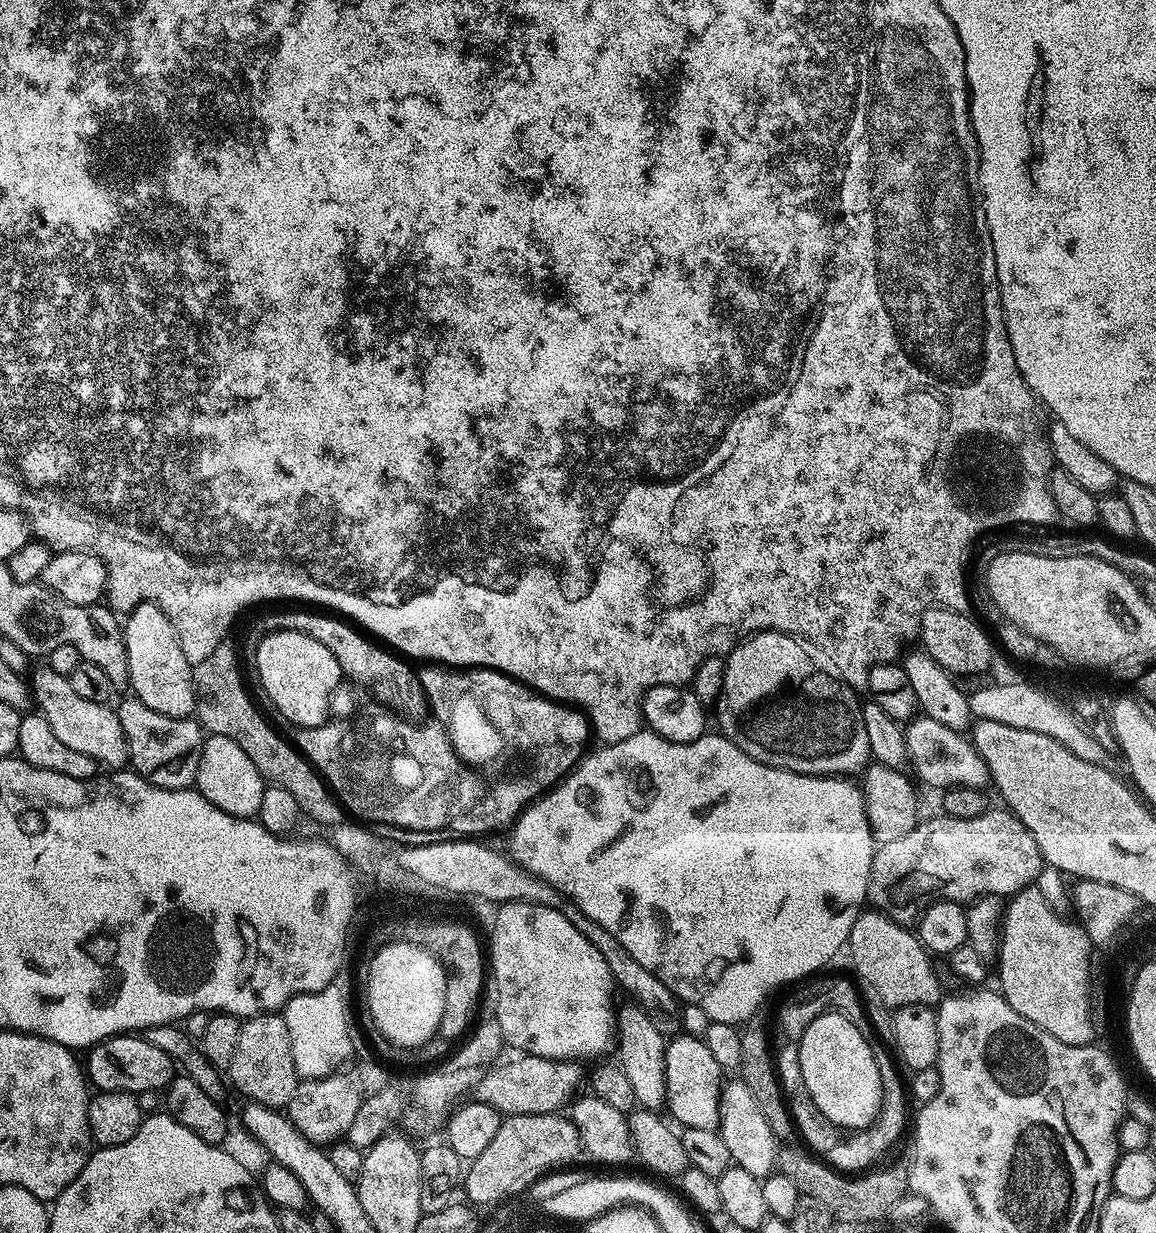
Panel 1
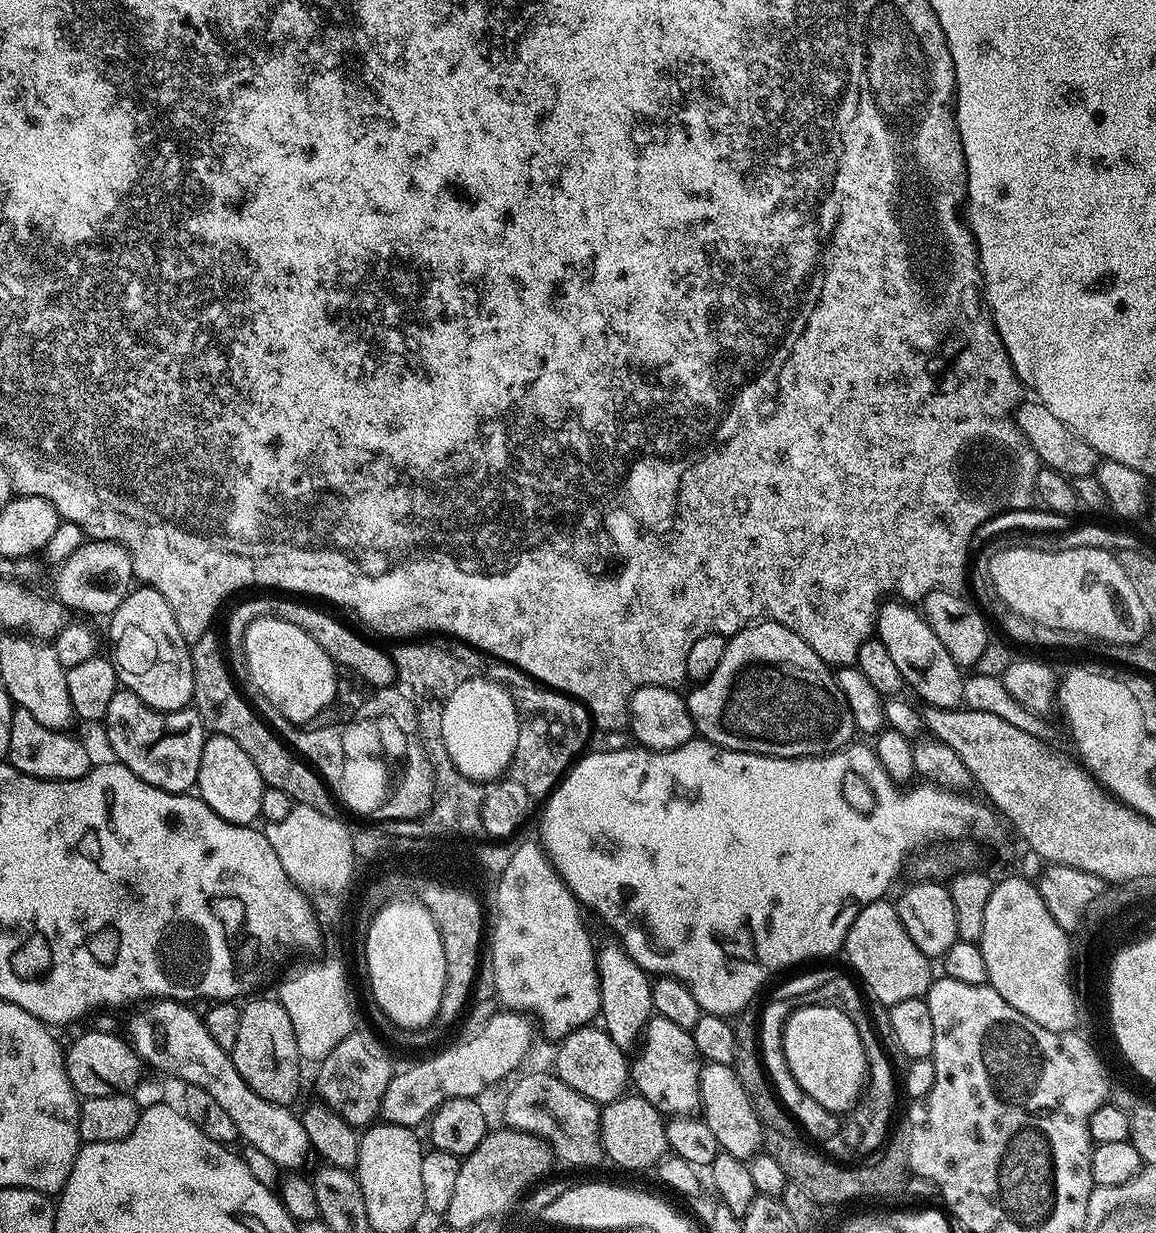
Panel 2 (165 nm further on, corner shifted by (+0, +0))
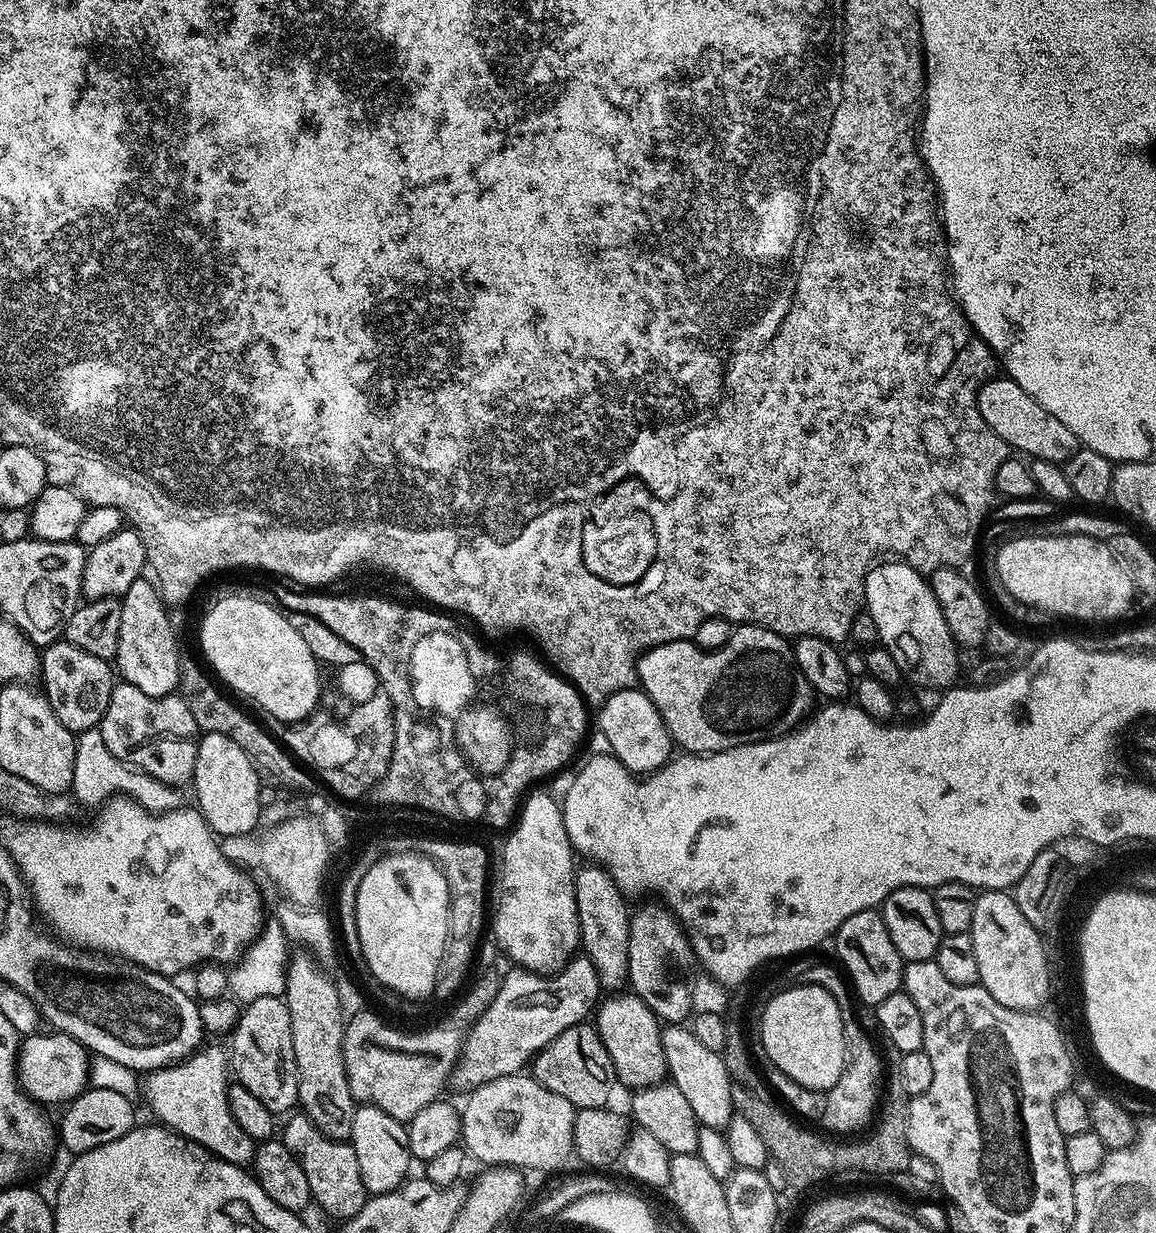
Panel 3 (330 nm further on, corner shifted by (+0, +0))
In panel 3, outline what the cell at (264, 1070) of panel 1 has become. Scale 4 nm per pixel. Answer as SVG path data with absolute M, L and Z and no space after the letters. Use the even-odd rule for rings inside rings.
M281 997L260 998L243 1005L240 1021L230 1033L230 1068L235 1079L273 1114L288 1114L298 1104L298 1066L290 1030L290 1010Z

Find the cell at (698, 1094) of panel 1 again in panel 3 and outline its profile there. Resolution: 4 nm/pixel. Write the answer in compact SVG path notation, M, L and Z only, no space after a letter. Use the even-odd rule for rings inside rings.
M608 994L599 1001L600 1013L594 1019L594 1027L610 1054L610 1062L616 1071L617 1081L628 1090L649 1088L661 1083L668 1076L666 1054L662 1050L661 1021L635 994Z

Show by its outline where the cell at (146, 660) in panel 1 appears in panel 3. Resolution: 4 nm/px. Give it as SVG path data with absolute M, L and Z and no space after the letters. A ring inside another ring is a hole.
M144 576L136 579L120 600L120 609L122 626L118 626L118 650L114 661L119 679L130 686L138 686L142 694L173 695L180 687L182 649L176 645L176 632L168 617L169 609L157 585Z

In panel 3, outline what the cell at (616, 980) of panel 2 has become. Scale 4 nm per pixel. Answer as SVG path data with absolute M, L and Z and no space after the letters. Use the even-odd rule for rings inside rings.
M591 862L577 867L576 905L580 923L580 948L597 971L597 982L605 993L616 994L628 984L628 955L630 954L629 901L610 874L599 864Z

